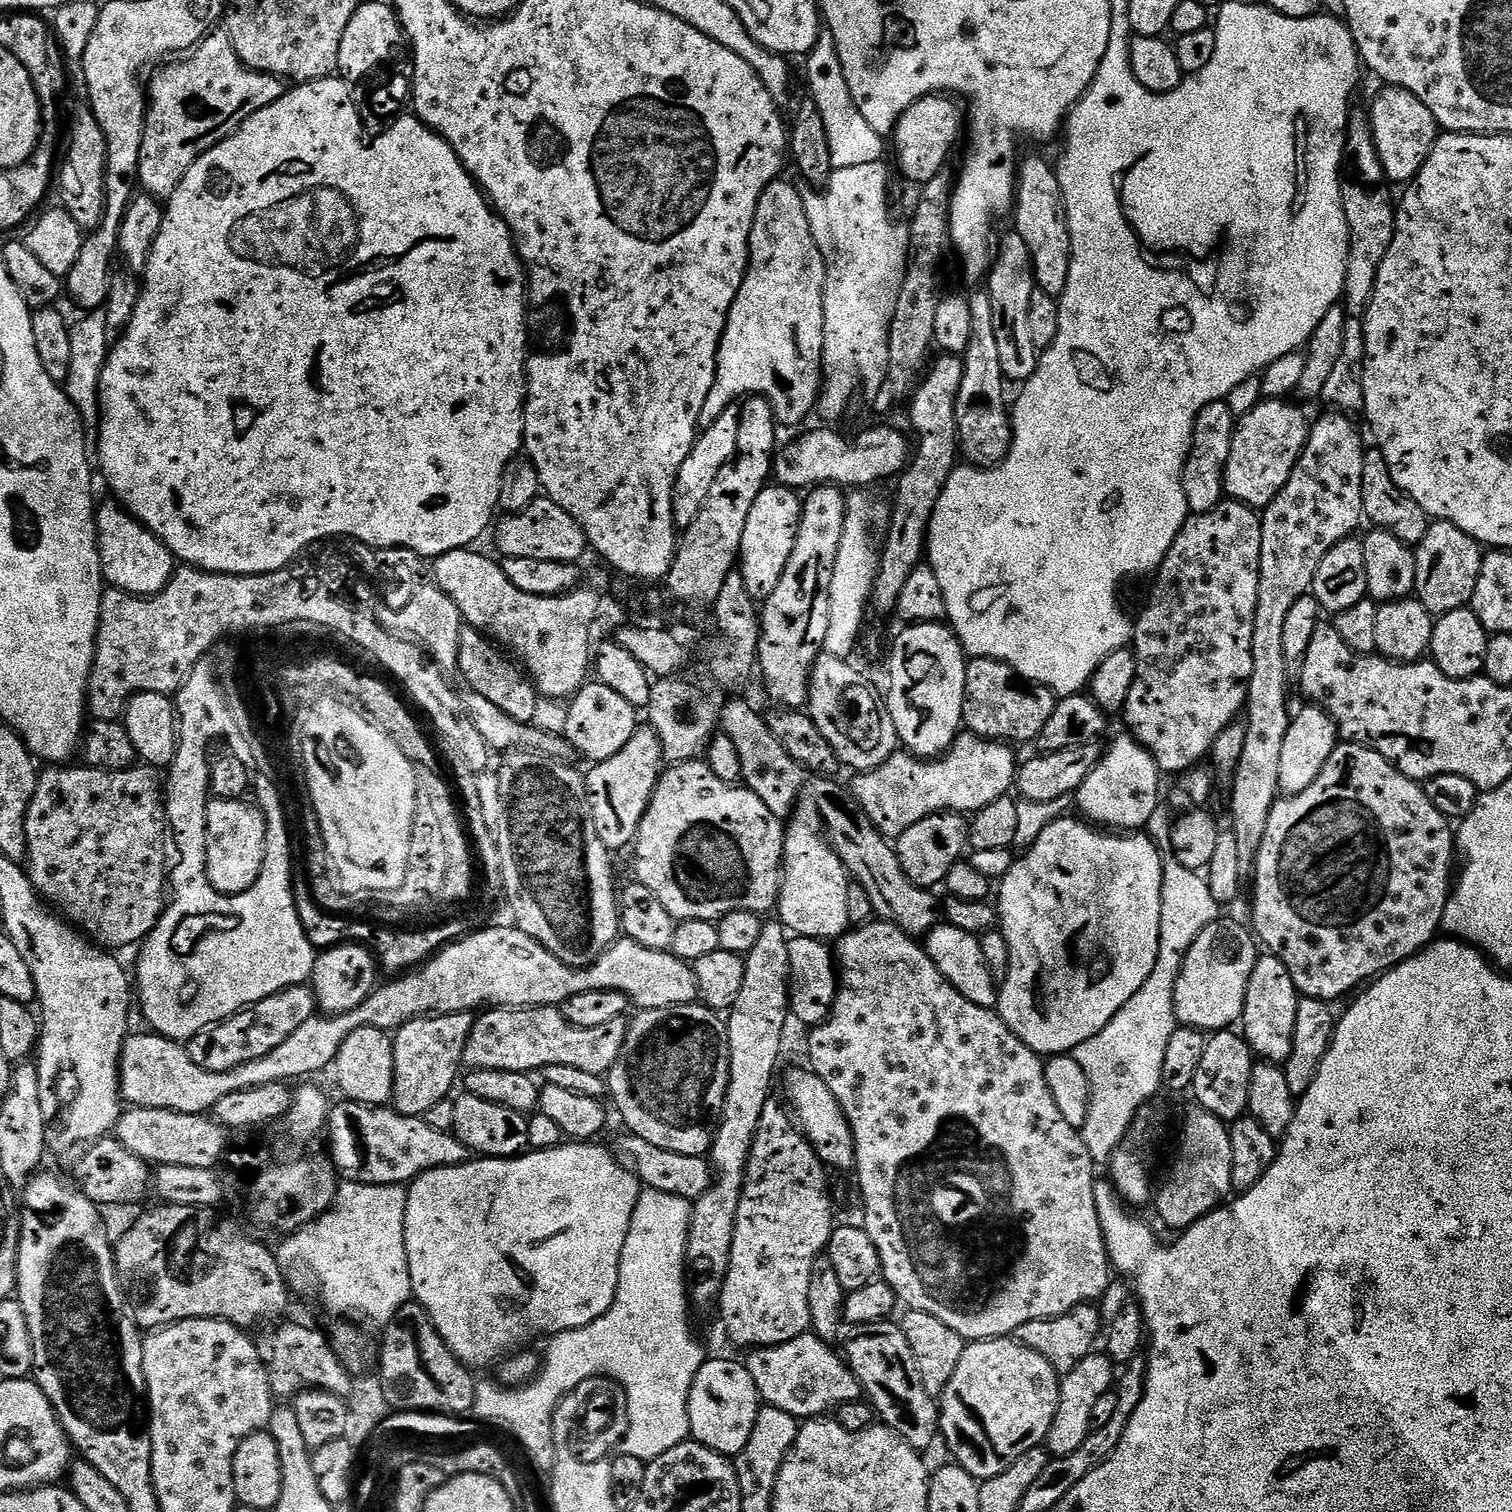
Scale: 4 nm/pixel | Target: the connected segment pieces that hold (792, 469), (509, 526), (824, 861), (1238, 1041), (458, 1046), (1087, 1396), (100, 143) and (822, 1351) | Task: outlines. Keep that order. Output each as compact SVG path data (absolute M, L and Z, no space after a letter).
M820 426L824 428L816 428L813 432L808 432L805 434L804 437L801 438L797 444L788 444L779 449L775 453L774 456L774 480L777 485L783 486L785 488L790 488L793 490L801 490L800 488L804 488L803 490L811 490L817 486L839 486L841 489L844 490L857 490L857 489L867 489L869 486L868 484L876 484L879 480L888 480L891 481L893 478L899 477L900 473L904 471L905 468L908 466L908 462L910 459L910 440L903 436L902 433L899 432L896 428L868 428L865 430L864 433L861 434L857 440L847 440L844 436L839 436L836 432L831 432L831 427L828 426Z
M547 498L535 500L521 512L501 515L495 525L495 532L496 548L501 557L538 558L546 562L576 564L583 558L584 551L587 553L590 548L588 539L580 529L580 523L570 518L570 514L562 510L562 506Z
M812 798L801 799L792 809L792 815L787 817L784 830L784 863L780 877L778 920L789 933L835 942L850 928L846 914L850 877L824 835L824 819L820 817L819 803Z
M1220 1030L1209 1035L1206 1054L1202 1054L1202 1063L1198 1066L1198 1074L1194 1074L1190 1089L1191 1095L1196 1095L1195 1103L1225 1122L1239 1120L1248 1112L1253 1063L1252 1047L1244 1041L1239 1031Z
M451 1012L449 1016L433 1014L408 1020L395 1029L392 1041L394 1086L391 1103L396 1111L404 1116L422 1118L426 1110L430 1110L430 1106L449 1099L448 1091L455 1084L457 1087L458 1077L462 1072L466 1038L470 1038L473 1019L472 1012Z
M1093 1354L1082 1358L1082 1362L1074 1366L1074 1370L1063 1373L1058 1398L1058 1414L1050 1426L1046 1441L1047 1451L1053 1457L1074 1454L1074 1450L1078 1450L1082 1442L1086 1442L1088 1433L1093 1431L1090 1414L1098 1403L1098 1398L1102 1398L1102 1394L1113 1391L1117 1376L1117 1369L1107 1354Z
M84 110L72 120L72 133L68 136L68 157L64 165L58 168L58 184L64 191L62 207L68 211L70 218L82 230L99 228L104 218L106 197L104 195L104 171L108 165L108 151L106 138L102 134L102 126L98 118L92 116L91 111Z
M805 1334L778 1346L751 1349L746 1367L761 1401L769 1408L786 1410L786 1414L797 1418L820 1418L842 1404L857 1403L862 1396L858 1378L848 1367L847 1359L832 1347L827 1340Z

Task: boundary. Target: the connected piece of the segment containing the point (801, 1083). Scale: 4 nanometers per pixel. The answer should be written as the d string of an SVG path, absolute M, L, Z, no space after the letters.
M803 1067L792 1068L785 1074L783 1099L800 1131L804 1133L818 1154L818 1158L824 1163L824 1167L851 1173L856 1166L856 1151L850 1122L838 1098L834 1098L833 1092L830 1091L830 1086L826 1086L826 1082L822 1082L822 1078L818 1078L818 1074L812 1071L811 1067Z

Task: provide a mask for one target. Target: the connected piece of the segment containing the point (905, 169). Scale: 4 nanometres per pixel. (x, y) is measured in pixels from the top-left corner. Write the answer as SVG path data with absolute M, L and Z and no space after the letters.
M944 94L923 96L906 109L896 124L894 141L896 140L896 160L900 163L900 172L917 186L929 184L937 174L945 171L947 164L944 163L960 136L962 112L948 100L951 99Z

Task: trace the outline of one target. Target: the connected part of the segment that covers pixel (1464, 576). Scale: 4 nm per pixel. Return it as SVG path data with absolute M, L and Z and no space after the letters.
M1445 520L1429 523L1426 534L1415 545L1416 553L1416 591L1415 599L1426 606L1433 617L1444 616L1450 610L1467 608L1471 605L1474 586L1482 570L1484 552L1473 536L1458 530Z

